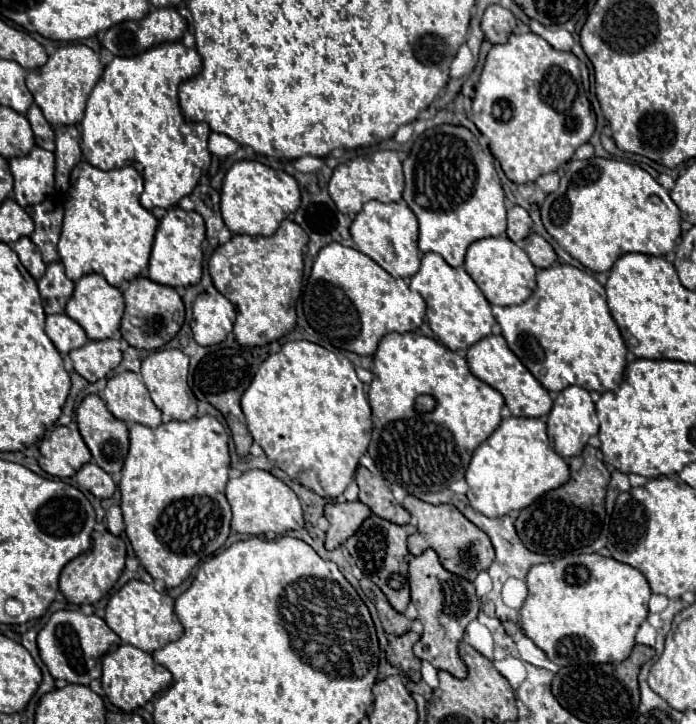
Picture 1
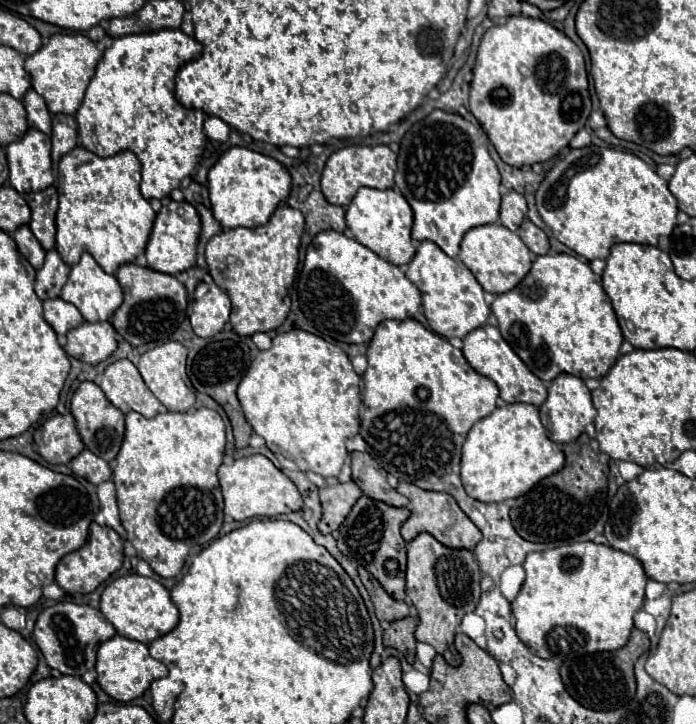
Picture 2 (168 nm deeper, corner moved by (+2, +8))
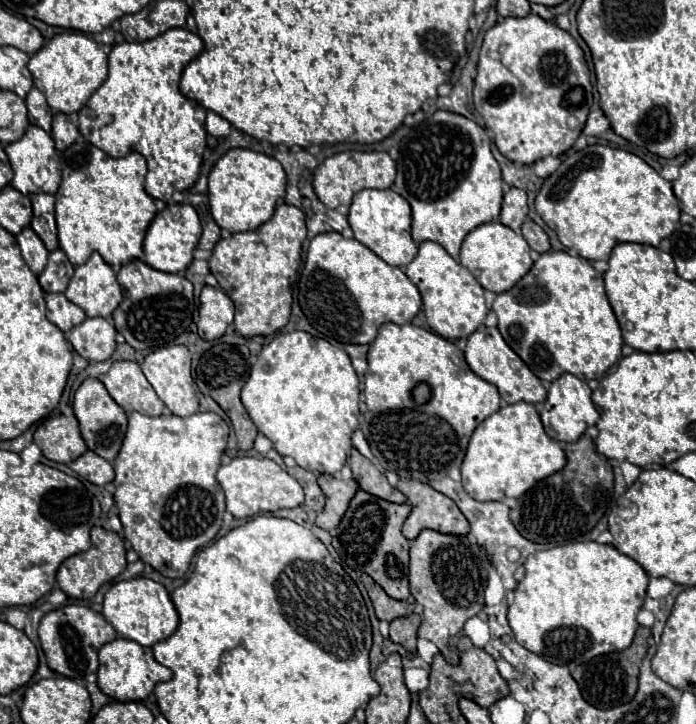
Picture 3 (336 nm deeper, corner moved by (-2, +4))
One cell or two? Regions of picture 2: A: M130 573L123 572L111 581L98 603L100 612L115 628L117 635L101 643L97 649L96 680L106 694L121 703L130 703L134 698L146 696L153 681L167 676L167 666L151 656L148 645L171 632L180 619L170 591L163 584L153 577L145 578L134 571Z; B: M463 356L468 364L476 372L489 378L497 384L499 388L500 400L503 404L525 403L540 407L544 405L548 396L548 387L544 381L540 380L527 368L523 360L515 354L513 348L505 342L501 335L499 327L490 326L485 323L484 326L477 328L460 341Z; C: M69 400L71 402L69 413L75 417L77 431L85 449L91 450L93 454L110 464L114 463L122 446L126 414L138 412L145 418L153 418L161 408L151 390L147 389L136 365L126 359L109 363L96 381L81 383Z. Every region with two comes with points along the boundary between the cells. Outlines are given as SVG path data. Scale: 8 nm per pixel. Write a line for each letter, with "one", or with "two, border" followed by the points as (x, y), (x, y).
A: two, border (117, 635), (124, 635), (131, 639), (142, 641), (147, 645)
B: one
C: two, border (97, 380), (96, 382), (104, 395), (125, 415)

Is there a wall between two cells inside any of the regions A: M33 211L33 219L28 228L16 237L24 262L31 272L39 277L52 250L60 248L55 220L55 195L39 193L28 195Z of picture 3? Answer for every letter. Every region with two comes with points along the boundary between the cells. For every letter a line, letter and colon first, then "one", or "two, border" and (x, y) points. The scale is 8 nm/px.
A: two, border (30, 226), (42, 243), (50, 250)

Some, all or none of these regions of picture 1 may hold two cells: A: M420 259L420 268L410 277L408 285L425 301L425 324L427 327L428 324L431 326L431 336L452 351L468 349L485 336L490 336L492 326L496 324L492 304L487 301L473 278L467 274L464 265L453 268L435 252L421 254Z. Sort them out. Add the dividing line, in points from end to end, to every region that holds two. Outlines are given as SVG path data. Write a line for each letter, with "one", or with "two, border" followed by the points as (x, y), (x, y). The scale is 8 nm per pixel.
A: one

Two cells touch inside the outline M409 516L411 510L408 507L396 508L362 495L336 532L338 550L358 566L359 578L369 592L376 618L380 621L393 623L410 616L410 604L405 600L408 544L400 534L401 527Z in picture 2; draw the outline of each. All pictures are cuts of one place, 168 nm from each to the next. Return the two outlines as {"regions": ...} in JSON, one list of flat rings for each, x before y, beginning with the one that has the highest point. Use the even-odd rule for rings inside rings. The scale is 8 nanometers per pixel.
{"regions":[[[362,495,336,532,338,550,358,567,367,569,391,598,400,601,406,601,405,560,408,560,408,544,400,530,409,516,411,510,408,507,396,508]],[[358,567,358,574,363,586,369,592,378,620,393,623,395,620,410,616,409,602,391,598,386,590,383,589,383,586,379,584,379,581,367,569]]]}

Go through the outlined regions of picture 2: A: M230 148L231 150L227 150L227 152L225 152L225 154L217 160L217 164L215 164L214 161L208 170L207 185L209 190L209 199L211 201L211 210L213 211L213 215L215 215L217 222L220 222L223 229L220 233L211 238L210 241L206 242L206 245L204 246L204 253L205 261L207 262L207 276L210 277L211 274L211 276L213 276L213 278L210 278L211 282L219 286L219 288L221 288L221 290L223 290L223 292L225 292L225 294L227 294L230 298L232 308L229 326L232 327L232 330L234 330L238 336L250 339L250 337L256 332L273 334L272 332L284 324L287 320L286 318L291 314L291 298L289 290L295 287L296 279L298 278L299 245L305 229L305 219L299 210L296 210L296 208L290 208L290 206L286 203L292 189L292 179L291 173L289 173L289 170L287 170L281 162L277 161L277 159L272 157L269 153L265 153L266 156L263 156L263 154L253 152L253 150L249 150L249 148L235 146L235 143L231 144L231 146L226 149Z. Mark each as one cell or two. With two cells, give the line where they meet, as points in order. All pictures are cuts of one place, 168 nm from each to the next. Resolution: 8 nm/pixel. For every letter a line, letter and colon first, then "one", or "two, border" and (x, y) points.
A: two, border (285, 203), (282, 203), (268, 220), (261, 225), (255, 227), (237, 226), (223, 228)

